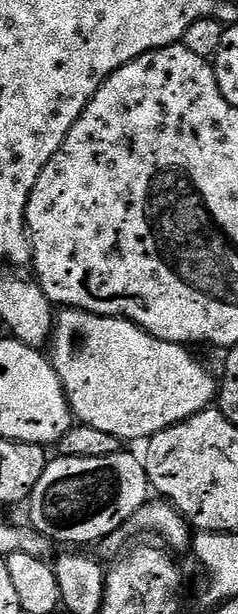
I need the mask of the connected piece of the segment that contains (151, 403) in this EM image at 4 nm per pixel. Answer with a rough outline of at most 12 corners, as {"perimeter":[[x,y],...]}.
{"perimeter":[[62,308],[48,359],[73,419],[123,442],[215,403],[187,345]]}

